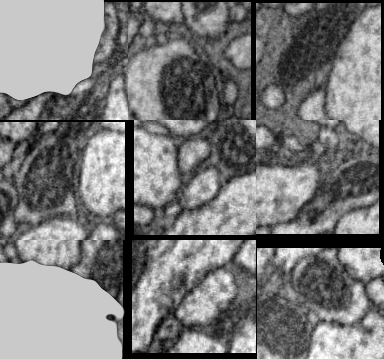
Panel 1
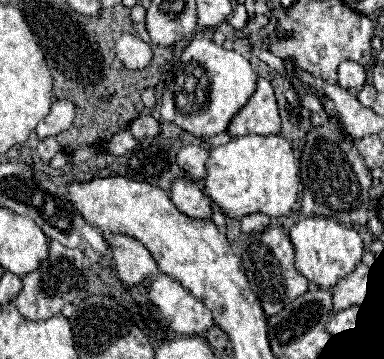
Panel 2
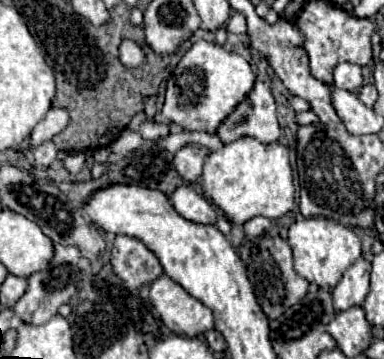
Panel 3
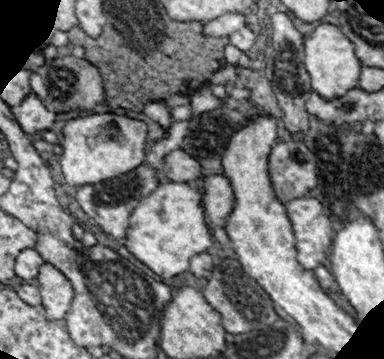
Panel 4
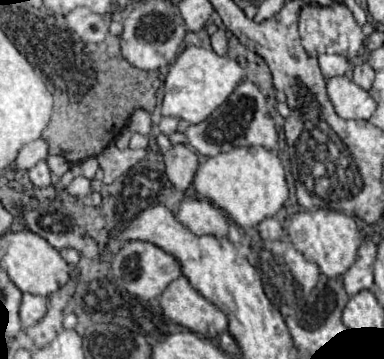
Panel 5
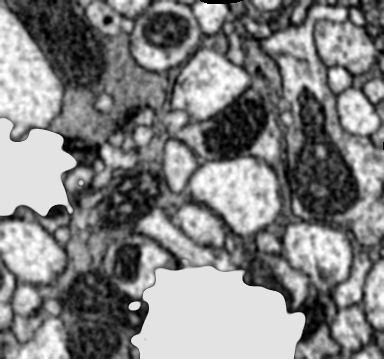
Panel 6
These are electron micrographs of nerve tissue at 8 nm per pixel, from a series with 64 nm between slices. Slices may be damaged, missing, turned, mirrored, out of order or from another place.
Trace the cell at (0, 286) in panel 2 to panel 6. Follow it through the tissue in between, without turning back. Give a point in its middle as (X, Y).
(26, 298)

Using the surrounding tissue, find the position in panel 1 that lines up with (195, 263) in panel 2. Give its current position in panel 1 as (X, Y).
(192, 257)

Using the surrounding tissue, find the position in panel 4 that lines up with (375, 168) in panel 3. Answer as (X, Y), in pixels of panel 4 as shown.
(93, 335)

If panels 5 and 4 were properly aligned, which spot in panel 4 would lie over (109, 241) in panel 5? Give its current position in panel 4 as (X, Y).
(280, 128)

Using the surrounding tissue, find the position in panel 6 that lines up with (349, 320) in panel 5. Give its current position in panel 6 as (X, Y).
(336, 334)

